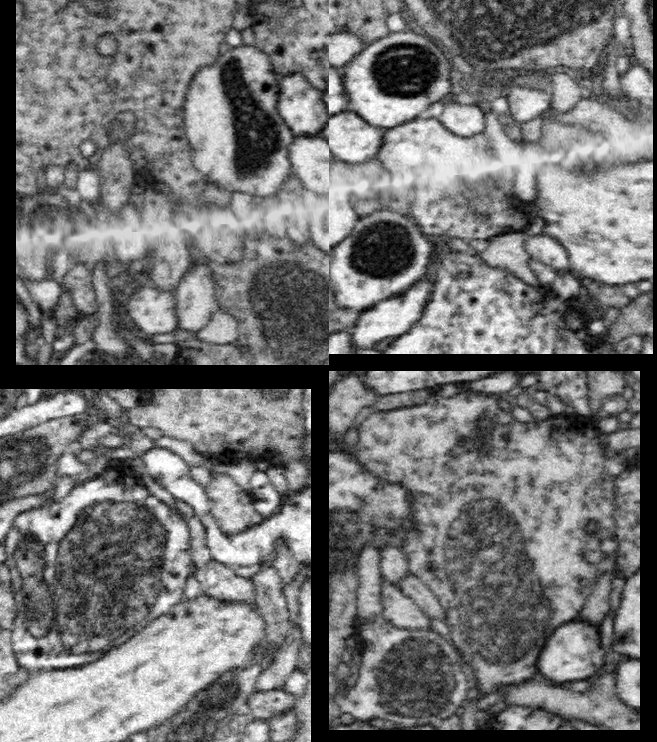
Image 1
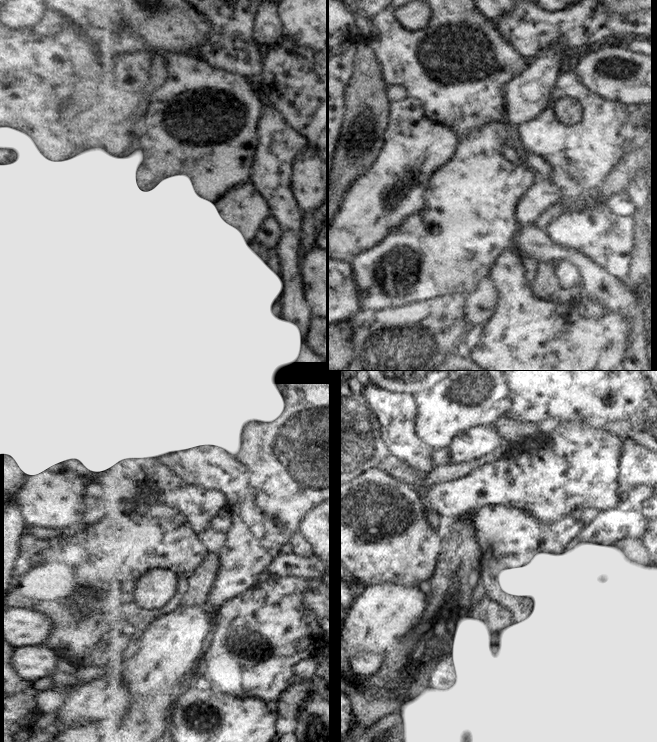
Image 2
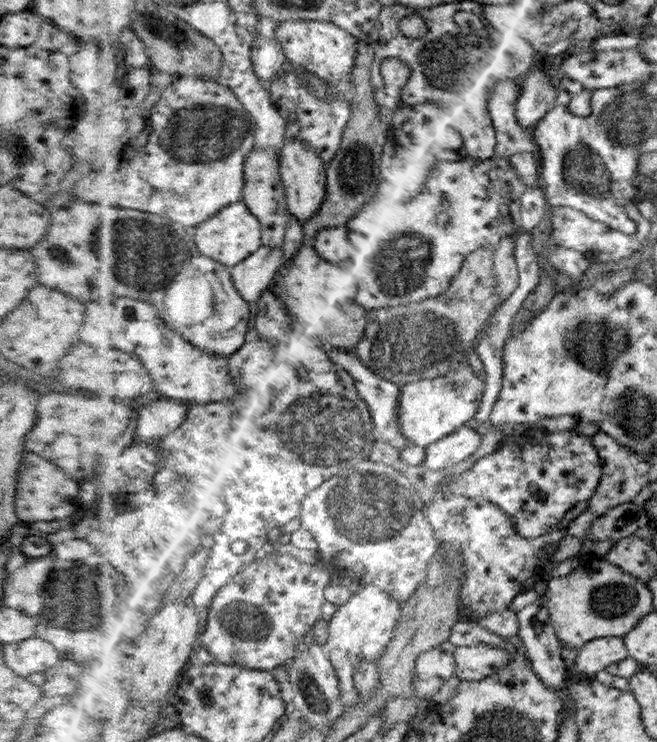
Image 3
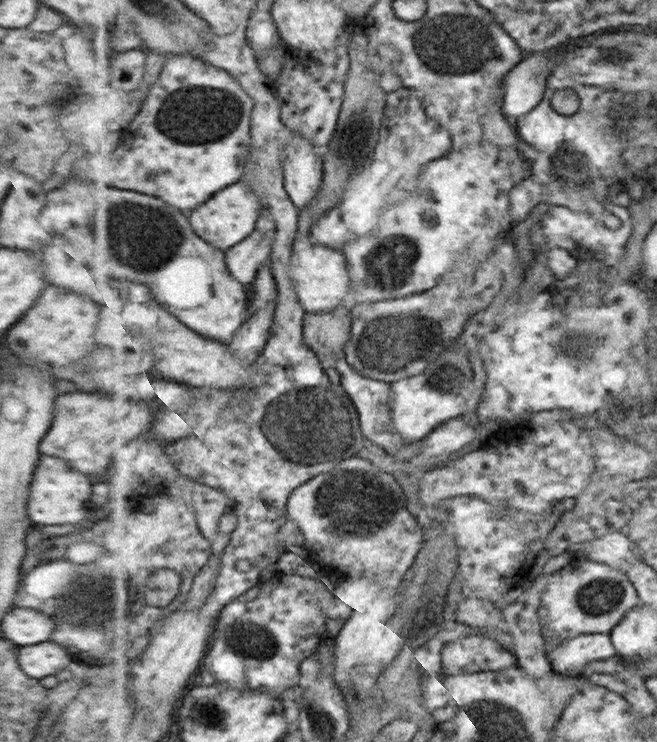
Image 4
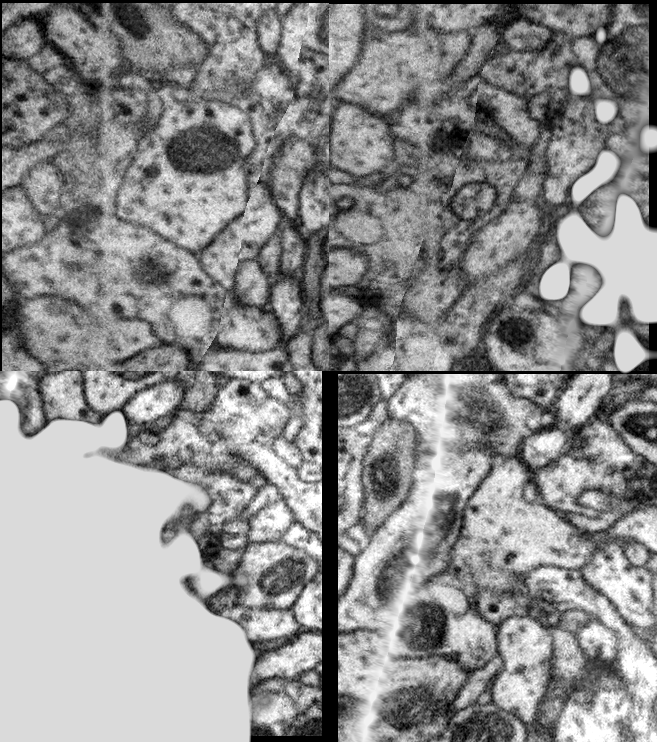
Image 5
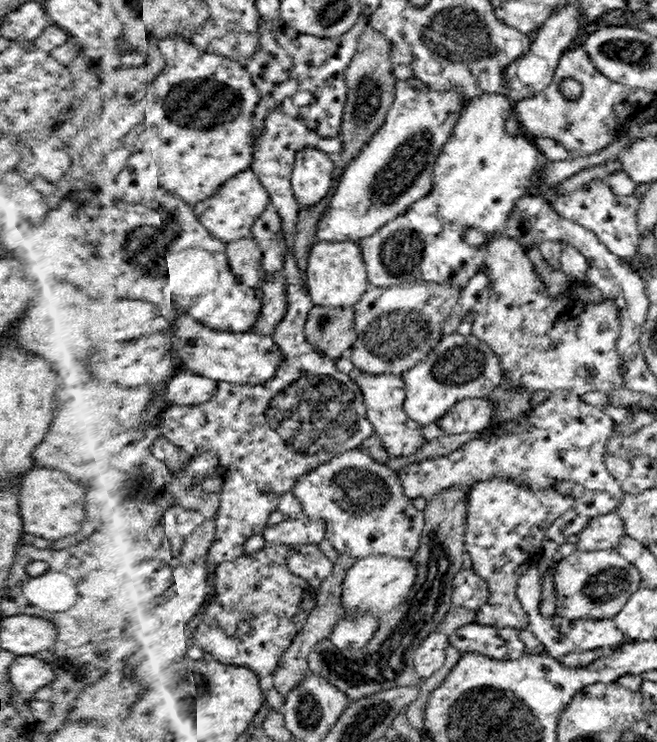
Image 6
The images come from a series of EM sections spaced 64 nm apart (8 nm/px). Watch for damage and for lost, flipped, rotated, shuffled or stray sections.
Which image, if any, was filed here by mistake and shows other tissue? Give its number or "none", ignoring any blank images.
1

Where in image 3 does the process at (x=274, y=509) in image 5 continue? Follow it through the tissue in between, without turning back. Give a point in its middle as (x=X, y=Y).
(x=635, y=554)

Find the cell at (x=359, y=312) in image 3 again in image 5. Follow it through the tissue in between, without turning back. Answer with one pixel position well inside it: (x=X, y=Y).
(x=349, y=722)

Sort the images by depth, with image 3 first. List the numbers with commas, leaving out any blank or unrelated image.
3, 4, 2, 6, 5

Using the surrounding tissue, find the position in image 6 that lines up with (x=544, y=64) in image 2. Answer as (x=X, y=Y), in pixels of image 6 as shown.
(x=545, y=45)

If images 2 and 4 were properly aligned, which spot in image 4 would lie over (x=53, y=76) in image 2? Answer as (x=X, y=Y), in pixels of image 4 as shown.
(x=47, y=74)

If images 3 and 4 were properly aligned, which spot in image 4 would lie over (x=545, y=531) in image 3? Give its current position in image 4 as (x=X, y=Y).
(x=531, y=528)

